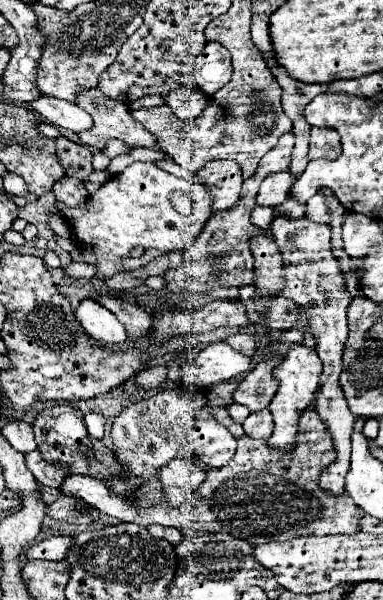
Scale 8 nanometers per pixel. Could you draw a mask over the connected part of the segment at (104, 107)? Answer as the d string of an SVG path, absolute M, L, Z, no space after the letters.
M93 90L93 92L85 92L85 96L81 96L81 100L77 100L77 104L81 104L81 108L85 108L93 116L93 122L95 122L89 132L79 134L79 138L85 146L91 146L95 150L103 150L109 140L121 140L129 148L143 146L143 148L151 148L151 150L161 150L157 146L157 138L151 132L147 132L141 124L137 124L137 120L133 120L133 116L127 112L127 106L123 102L107 98L101 90Z

